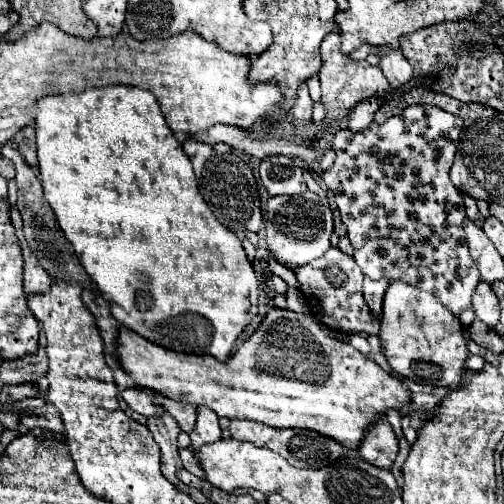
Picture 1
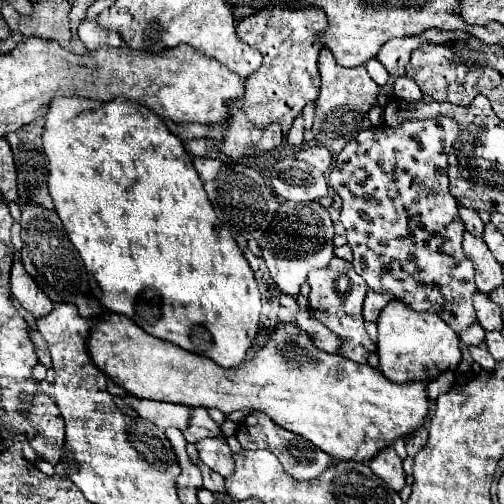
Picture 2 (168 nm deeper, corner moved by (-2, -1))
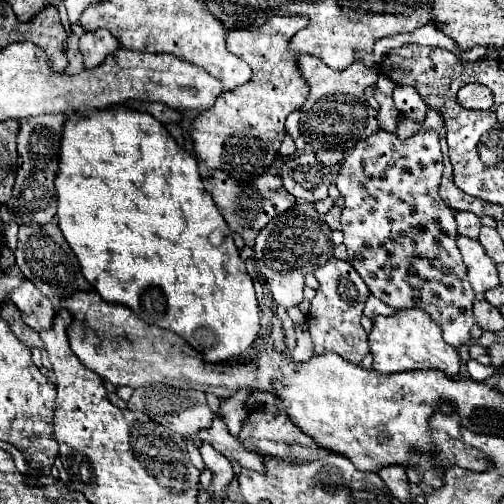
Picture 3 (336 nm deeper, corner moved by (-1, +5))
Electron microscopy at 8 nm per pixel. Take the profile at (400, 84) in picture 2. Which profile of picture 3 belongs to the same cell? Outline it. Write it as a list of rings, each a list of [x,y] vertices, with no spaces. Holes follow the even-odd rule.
[[[397,86],[393,92],[393,102],[397,106],[397,110],[415,122],[423,122],[425,114],[427,114],[427,106],[423,102],[423,98],[415,92],[415,88],[411,86]]]

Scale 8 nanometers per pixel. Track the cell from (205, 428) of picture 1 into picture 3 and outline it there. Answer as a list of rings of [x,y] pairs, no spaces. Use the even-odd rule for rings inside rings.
[[[203,444],[199,450],[201,450],[205,466],[213,474],[211,486],[207,488],[209,496],[213,496],[213,498],[227,498],[227,486],[233,480],[231,462],[223,454],[219,454],[211,444]]]

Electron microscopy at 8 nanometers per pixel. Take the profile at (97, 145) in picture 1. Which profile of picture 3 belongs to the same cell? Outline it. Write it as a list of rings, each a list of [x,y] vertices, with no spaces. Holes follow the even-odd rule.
[[[83,108],[77,114],[69,114],[67,124],[63,128],[63,140],[61,140],[61,158],[59,158],[59,174],[55,178],[57,198],[59,198],[59,228],[75,252],[81,272],[87,278],[87,282],[103,296],[107,302],[117,302],[129,306],[143,322],[155,324],[159,328],[169,328],[175,334],[183,336],[197,352],[203,354],[207,362],[225,362],[233,356],[243,354],[253,340],[257,338],[260,330],[261,311],[257,306],[253,280],[245,270],[245,262],[239,256],[239,250],[233,244],[231,230],[223,216],[219,214],[217,206],[211,200],[211,194],[203,188],[201,174],[197,168],[197,160],[175,144],[175,140],[169,136],[169,132],[163,128],[161,122],[157,122],[153,116],[145,112],[135,112],[129,108],[113,108],[113,110],[93,110]]]

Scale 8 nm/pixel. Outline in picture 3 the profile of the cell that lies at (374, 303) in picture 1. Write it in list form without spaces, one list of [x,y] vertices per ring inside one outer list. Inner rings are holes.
[[[369,296],[369,300],[367,300],[367,304],[365,304],[365,316],[367,318],[375,318],[375,316],[389,316],[389,314],[395,314],[397,310],[395,308],[389,308],[389,306],[385,306],[381,300],[377,300],[375,296]]]

